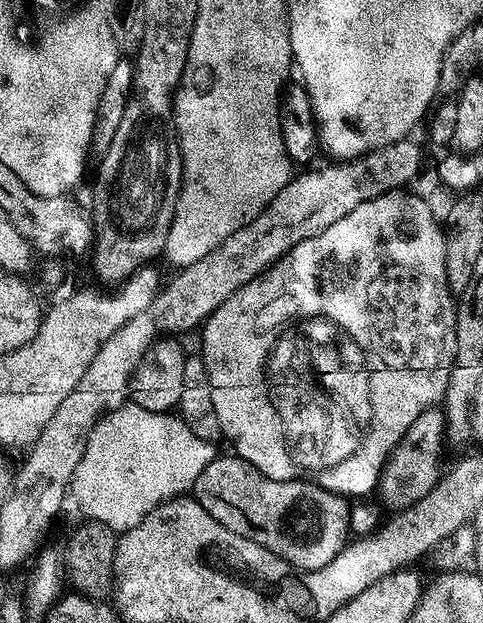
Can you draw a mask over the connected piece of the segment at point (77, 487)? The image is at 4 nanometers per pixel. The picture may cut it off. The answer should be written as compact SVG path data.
M131 403L122 404L116 410L101 416L86 439L86 451L74 467L70 497L85 514L87 520L102 523L113 531L123 531L142 523L150 511L154 511L163 501L171 501L187 494L196 484L198 475L218 456L213 442L198 439L190 427L178 415L171 412L155 413Z

